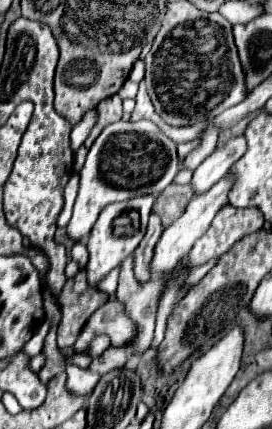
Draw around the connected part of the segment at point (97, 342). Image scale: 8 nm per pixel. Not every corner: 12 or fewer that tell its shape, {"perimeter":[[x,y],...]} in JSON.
{"perimeter":[[99,335],[89,343],[91,357],[99,357],[111,345],[107,335]]}

